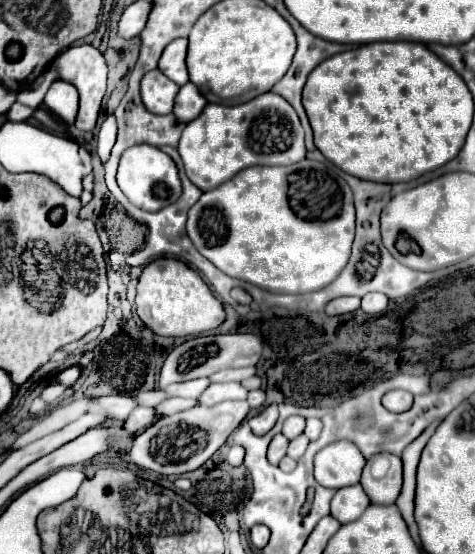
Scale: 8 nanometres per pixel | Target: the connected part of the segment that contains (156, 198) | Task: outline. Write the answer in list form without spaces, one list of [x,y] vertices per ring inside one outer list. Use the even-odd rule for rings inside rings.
[[[151,144],[131,146],[123,152],[119,162],[119,172],[117,172],[117,184],[131,204],[147,212],[157,212],[173,204],[181,196],[181,180],[175,162],[171,160],[171,156],[167,156],[163,150]]]

